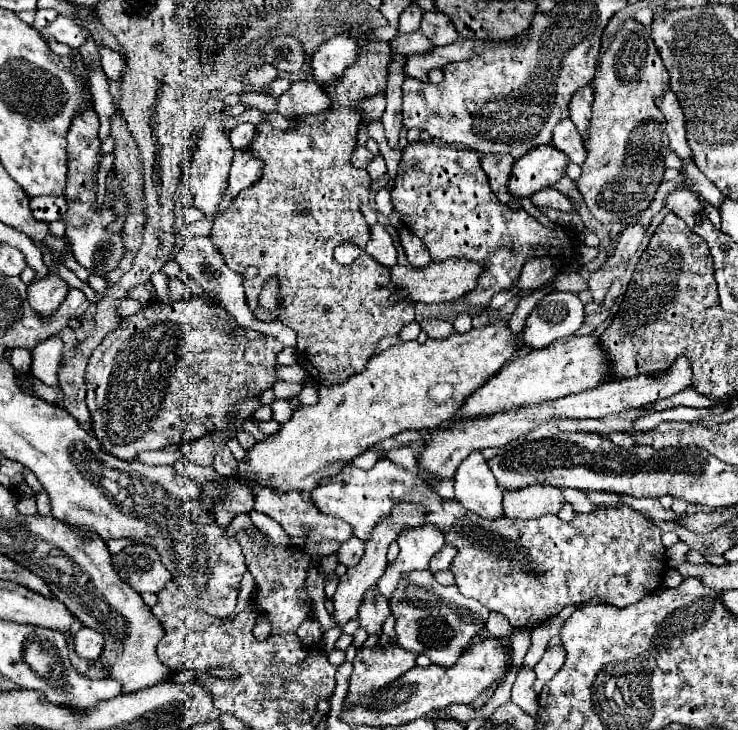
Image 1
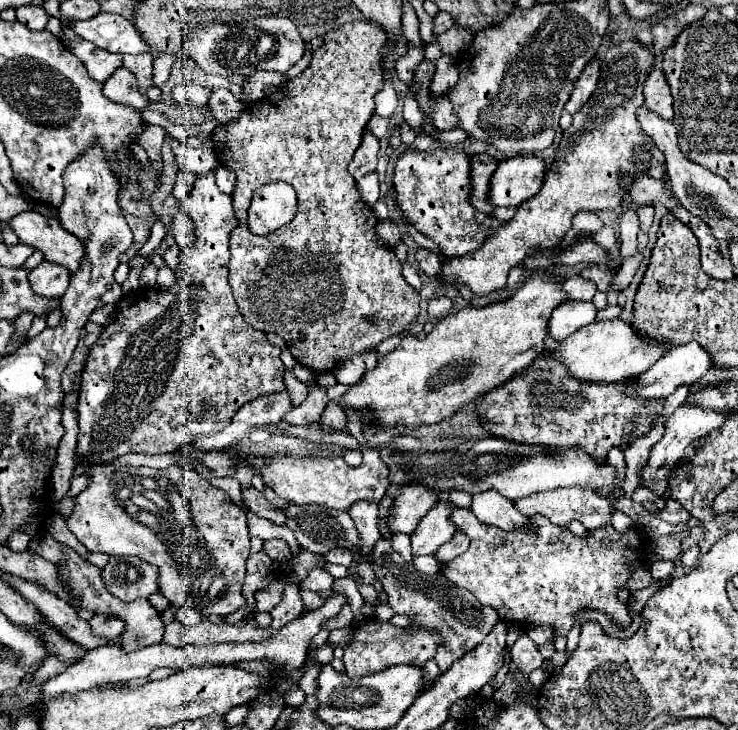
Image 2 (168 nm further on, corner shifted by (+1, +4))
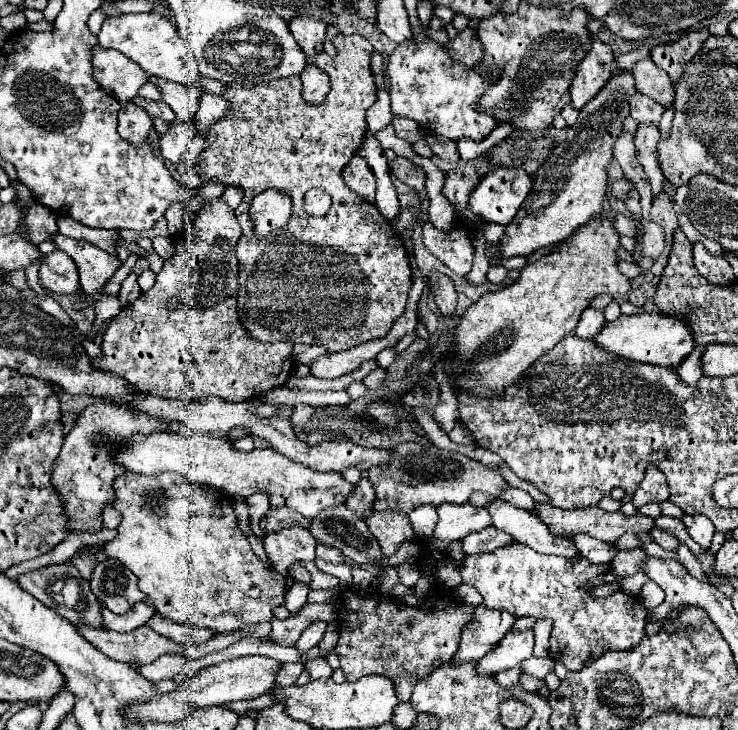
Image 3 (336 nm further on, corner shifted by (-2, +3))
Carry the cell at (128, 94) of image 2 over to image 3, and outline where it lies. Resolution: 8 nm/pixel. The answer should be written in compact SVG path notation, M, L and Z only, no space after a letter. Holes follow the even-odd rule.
M122 103L122 109L118 113L118 133L124 141L134 147L142 147L150 137L150 129L152 121L142 107L134 103Z

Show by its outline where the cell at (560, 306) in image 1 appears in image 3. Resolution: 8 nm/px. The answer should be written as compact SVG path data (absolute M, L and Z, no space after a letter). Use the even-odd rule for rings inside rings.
M588 307L588 309L582 313L582 319L580 319L580 323L578 323L578 327L576 327L574 333L576 333L580 339L594 339L594 337L600 333L600 329L604 327L604 323L606 323L606 319L604 319L602 311Z

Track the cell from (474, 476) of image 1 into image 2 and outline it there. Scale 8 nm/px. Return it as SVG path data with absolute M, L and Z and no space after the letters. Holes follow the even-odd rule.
M495 490L475 494L471 510L483 524L491 524L501 530L517 530L517 528L525 528L525 524L529 524L529 518L519 514L513 508L513 502L503 498Z

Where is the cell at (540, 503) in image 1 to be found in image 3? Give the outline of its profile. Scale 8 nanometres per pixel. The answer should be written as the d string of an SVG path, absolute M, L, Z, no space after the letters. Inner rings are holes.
M536 503L536 507L538 507L538 517L548 525L548 529L552 533L556 533L560 537L574 535L574 533L588 533L594 539L600 539L606 543L616 543L620 539L620 535L624 535L624 533L648 533L654 527L654 519L640 515L640 513L636 513L636 515L624 515L622 511L608 513L600 507L582 507L582 509L566 511L566 509L558 509L552 505L542 505L542 503Z

